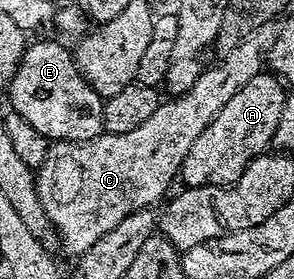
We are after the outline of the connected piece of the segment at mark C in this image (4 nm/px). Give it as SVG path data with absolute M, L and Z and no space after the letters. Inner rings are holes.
M274 21L256 27L248 39L236 43L232 51L221 54L218 60L222 61L216 62L211 69L210 66L203 68L188 91L159 103L148 123L136 127L136 131L104 131L90 141L55 141L51 144L44 163L36 169L38 194L48 219L54 224L57 240L62 240L62 249L71 259L81 257L96 239L108 235L120 219L128 219L128 215L136 211L157 206L171 192L170 184L179 180L184 159L192 143L200 139L200 131L220 115L224 103L228 103L244 83L263 72L272 43L278 38L278 30Z

